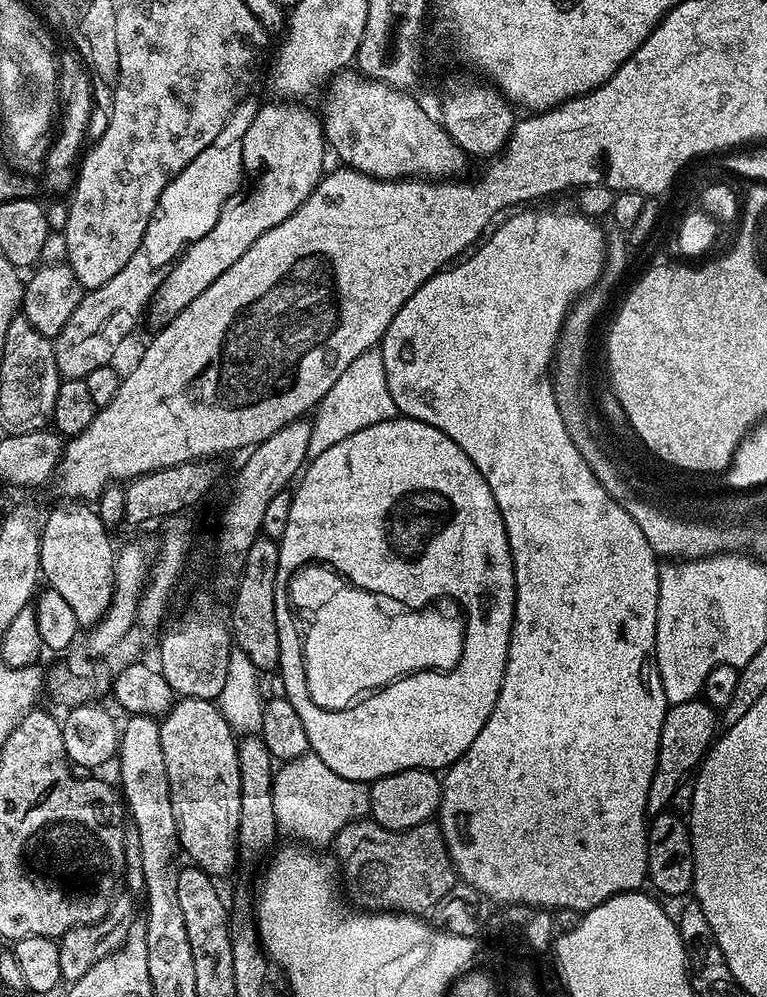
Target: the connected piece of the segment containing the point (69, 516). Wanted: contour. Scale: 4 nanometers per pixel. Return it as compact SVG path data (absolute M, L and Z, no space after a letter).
M60 502L52 513L45 515L40 529L40 570L47 587L66 598L74 618L82 626L97 624L110 610L114 598L114 570L116 569L117 549L112 548L110 530L102 522L99 511L84 502Z

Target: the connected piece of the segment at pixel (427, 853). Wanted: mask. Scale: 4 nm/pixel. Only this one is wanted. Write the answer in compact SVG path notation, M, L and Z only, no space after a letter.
M371 818L356 820L352 824L347 824L336 835L330 848L334 853L339 871L342 873L347 895L364 910L428 914L433 911L439 900L446 898L446 894L449 894L451 888L458 883L456 868L452 864L444 835L440 833L439 823L436 822L419 824L406 830L390 830L386 826L377 824Z

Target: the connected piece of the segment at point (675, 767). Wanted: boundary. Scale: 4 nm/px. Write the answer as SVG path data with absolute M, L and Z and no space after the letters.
M697 698L690 702L682 702L669 707L662 722L662 734L658 746L658 762L656 773L650 782L650 794L648 795L648 811L652 814L662 813L671 805L676 787L691 777L694 770L699 769L700 761L708 755L708 749L712 747L717 735L716 720L718 724L718 712L707 700Z

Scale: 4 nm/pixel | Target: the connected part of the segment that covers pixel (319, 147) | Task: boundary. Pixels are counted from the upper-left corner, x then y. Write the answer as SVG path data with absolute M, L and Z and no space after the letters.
M300 102L276 103L280 104L261 103L257 107L254 122L250 122L250 130L246 130L246 138L242 142L246 187L235 192L224 203L224 208L218 214L218 222L214 222L214 230L210 230L206 238L198 238L198 242L189 244L180 253L180 259L164 272L164 281L160 283L160 288L150 305L150 316L152 312L152 320L156 326L169 324L181 310L190 306L190 302L194 302L194 298L198 298L198 294L202 294L202 290L206 290L206 286L210 286L222 274L226 274L226 270L230 270L230 266L234 266L234 262L238 262L238 258L242 258L242 254L246 254L246 250L254 246L254 242L258 242L258 238L262 238L266 230L274 230L274 226L290 218L290 214L294 214L294 210L298 210L298 206L306 202L306 198L325 175L326 141L321 117L317 113L315 116L310 109L304 108L308 106Z

